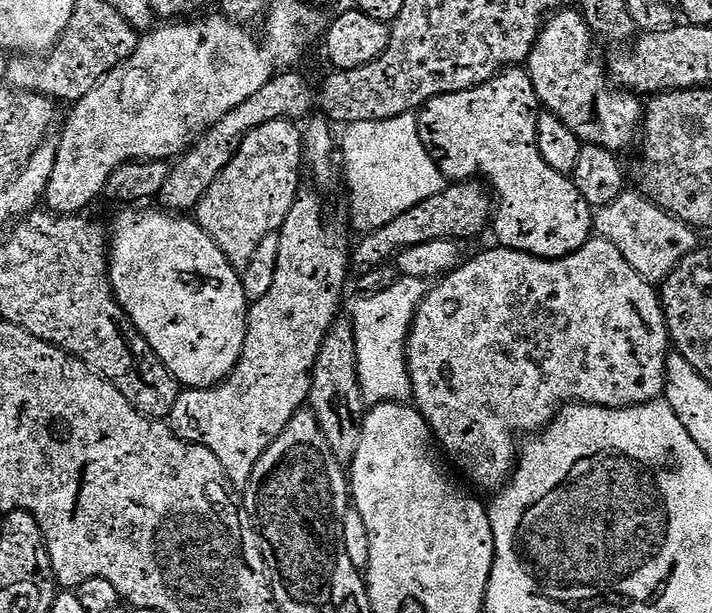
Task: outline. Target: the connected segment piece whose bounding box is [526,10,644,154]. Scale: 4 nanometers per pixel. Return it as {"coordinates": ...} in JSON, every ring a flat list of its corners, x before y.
{"coordinates":[[557,11,547,17,544,27,540,29,540,37,536,39,536,44,532,47,532,52,527,58,526,71,528,77,532,79,532,85,541,105,559,117,581,142,597,144,606,150,622,154,622,142,628,140,634,122,643,121,644,108,639,95,613,83,605,61,602,56,600,60,599,54,596,53,595,43,597,44,594,34,588,28,588,23,584,21,584,17,580,15,579,11]]}

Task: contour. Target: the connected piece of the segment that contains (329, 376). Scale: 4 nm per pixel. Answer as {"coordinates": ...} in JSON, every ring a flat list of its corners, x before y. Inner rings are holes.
{"coordinates":[[337,318,326,334,312,371,310,408,316,413,316,421,322,426,322,430,328,428,326,438,336,451,341,464,351,465,360,441,360,433,364,430,366,415,364,395,360,389,356,334,352,329,351,319]]}

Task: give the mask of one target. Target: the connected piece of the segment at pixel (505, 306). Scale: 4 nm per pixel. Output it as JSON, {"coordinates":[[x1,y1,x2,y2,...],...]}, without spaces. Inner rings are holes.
{"coordinates":[[589,238,574,254,557,260,543,260,513,248,495,246,477,254,473,260,465,259,453,268,439,282,433,283,424,293,424,301,412,320,412,331,408,333,408,376,412,379,412,391,415,407,432,427,435,439,448,451,448,456,477,484,489,494,503,489,516,471,518,443,516,436,523,432,535,434,548,427,561,408,573,403,600,404,603,408,631,408,638,404,659,401,666,392,668,374,668,356,640,356,636,348,644,344,640,336,651,330,652,324,643,320,644,307,648,299,653,299,654,288,643,276,637,274,634,266,626,262,622,250,608,240]]}

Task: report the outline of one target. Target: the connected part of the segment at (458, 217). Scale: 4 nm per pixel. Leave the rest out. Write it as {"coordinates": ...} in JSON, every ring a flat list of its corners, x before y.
{"coordinates":[[475,179,463,182,449,183,444,189,418,203,413,209,395,218,394,221,383,221,373,230,369,236,360,240,360,245,355,245,350,256,350,264,353,269,360,268,361,273,369,272,389,263,404,248,416,246,422,242,434,242,434,238,446,238,467,242,471,236,476,236,484,227,489,227,494,216,494,196,483,183]]}

